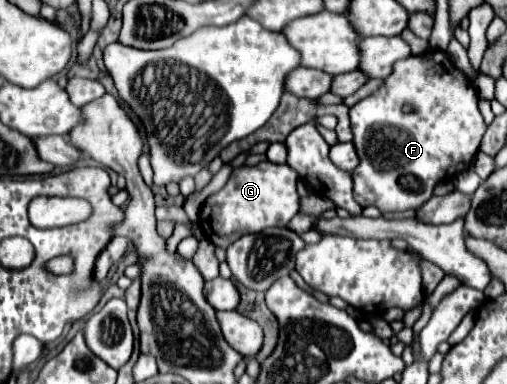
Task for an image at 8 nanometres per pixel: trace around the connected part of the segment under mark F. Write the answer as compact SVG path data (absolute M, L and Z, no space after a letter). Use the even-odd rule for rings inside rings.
M441 50L397 62L385 84L349 110L353 144L361 158L353 170L353 194L361 208L377 206L383 212L419 208L433 196L437 182L467 170L487 128L477 100L473 84ZM403 104L411 104L415 112L403 114Z

